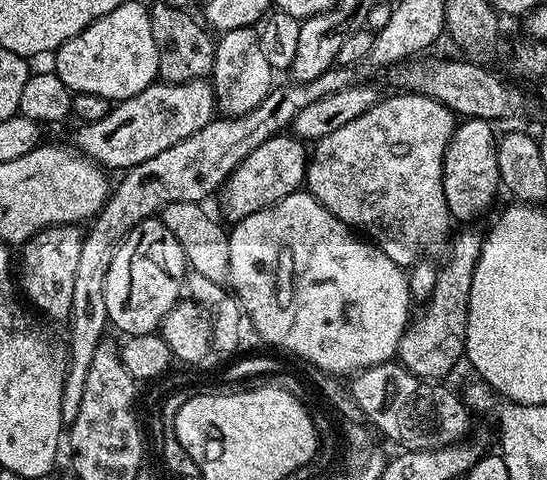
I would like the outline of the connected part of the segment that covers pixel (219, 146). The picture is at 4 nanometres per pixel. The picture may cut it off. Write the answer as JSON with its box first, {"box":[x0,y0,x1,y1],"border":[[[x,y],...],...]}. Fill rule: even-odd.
{"box":[62,65,359,424],"border":[[[335,65],[307,83],[289,81],[283,87],[275,85],[270,88],[264,101],[260,101],[260,105],[256,105],[256,109],[247,115],[215,117],[211,123],[204,125],[204,129],[192,133],[192,137],[184,137],[184,141],[172,145],[172,149],[156,153],[156,157],[129,168],[123,174],[126,176],[111,190],[110,198],[98,210],[82,239],[80,265],[76,267],[72,309],[68,320],[70,351],[68,347],[68,370],[62,398],[63,424],[73,423],[76,413],[80,413],[80,397],[84,397],[84,381],[88,381],[88,365],[92,365],[92,353],[96,353],[96,345],[107,334],[104,281],[108,277],[108,265],[112,265],[112,257],[116,257],[116,249],[120,249],[124,237],[128,237],[136,225],[157,216],[176,201],[206,201],[214,190],[215,194],[225,184],[240,161],[252,153],[252,149],[264,145],[264,141],[273,135],[285,132],[293,124],[296,115],[312,105],[312,101],[320,101],[320,97],[328,97],[328,93],[336,93],[359,82],[358,70],[357,66]]]}

